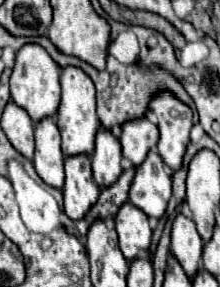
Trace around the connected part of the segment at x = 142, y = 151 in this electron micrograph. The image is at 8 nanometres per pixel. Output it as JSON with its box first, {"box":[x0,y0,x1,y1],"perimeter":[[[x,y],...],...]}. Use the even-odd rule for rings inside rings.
{"box":[121,118,159,166],"perimeter":[[[147,118],[133,120],[129,122],[129,126],[121,128],[123,156],[133,166],[139,166],[147,158],[149,150],[157,144],[157,140],[159,140],[159,130]]]}

